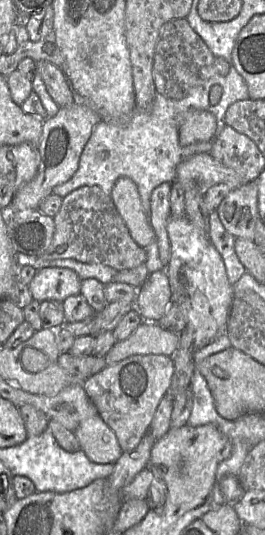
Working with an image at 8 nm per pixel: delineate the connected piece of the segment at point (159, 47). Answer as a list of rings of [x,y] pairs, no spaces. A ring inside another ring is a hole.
[[[186,18],[173,19],[162,25],[155,47],[152,68],[156,93],[179,100],[209,78],[227,73],[228,63],[223,58],[212,54]]]

